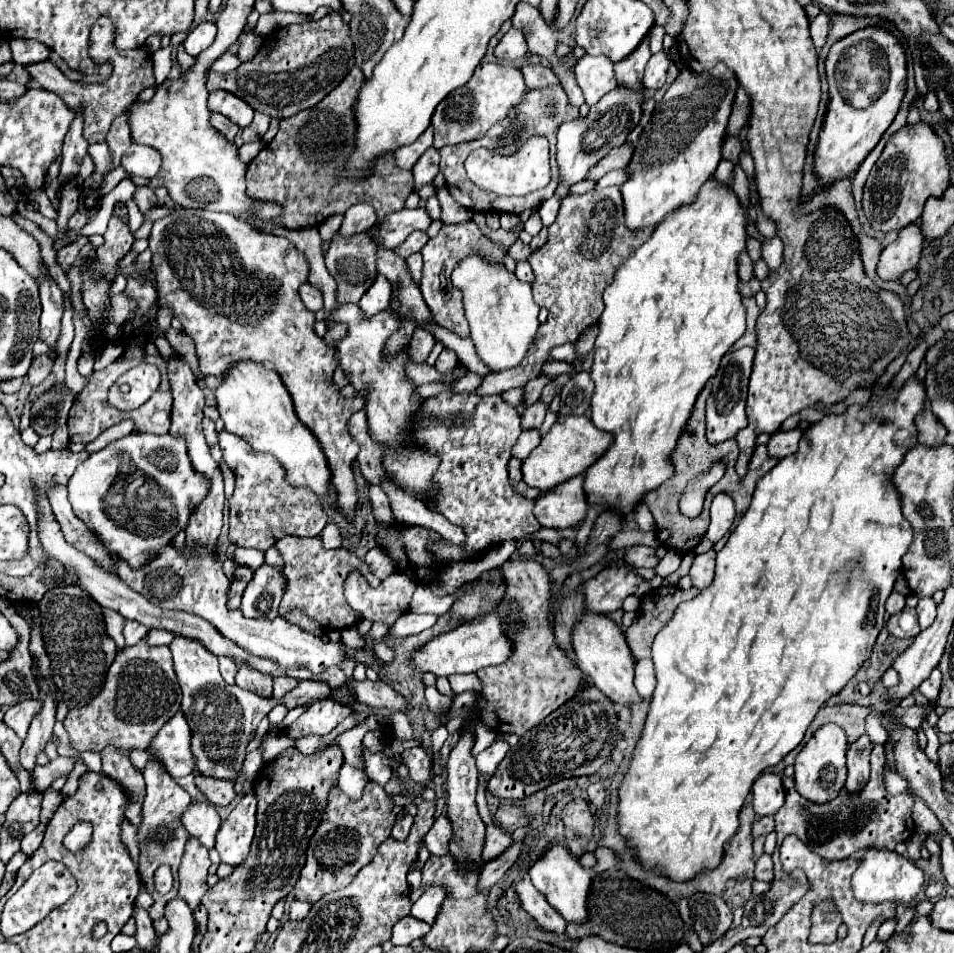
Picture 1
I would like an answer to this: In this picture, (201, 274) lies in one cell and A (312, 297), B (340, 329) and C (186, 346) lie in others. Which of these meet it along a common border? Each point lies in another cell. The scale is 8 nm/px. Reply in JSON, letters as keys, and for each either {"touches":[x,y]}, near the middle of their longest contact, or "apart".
{"A":{"touches":[301,298]},"B":{"touches":[326,343]},"C":{"touches":[195,348]}}

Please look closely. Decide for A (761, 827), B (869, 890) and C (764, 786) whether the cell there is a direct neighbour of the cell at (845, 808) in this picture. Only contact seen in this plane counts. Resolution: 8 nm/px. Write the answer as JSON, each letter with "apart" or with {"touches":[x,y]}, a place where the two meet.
{"A":{"touches":[774,822]},"B":{"touches":[880,847]},"C":{"touches":[784,795]}}

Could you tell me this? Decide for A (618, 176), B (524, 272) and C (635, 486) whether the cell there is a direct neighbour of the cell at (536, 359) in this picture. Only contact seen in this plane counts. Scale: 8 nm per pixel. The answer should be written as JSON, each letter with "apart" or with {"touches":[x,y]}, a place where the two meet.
{"A":{"touches":[607,186]},"B":{"touches":[532,270]},"C":{"touches":[617,268]}}

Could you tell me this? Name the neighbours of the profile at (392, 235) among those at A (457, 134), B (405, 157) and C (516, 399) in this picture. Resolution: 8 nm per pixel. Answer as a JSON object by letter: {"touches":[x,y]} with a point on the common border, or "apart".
{"A":"apart","B":"apart","C":"apart"}

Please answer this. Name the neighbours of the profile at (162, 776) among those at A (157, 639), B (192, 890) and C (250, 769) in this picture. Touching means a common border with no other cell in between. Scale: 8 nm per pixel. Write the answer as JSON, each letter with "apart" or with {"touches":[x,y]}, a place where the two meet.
{"A":"apart","B":{"touches":[179,866]},"C":"apart"}

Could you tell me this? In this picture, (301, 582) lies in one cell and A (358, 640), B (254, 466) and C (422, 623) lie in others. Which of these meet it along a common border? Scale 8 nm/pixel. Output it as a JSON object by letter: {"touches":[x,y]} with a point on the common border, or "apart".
{"A":{"touches":[348,627]},"B":{"touches":[295,536]},"C":"apart"}

